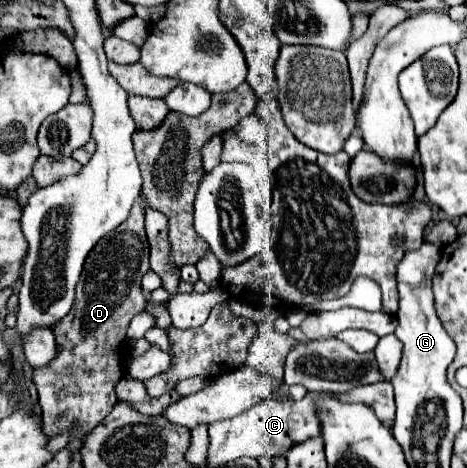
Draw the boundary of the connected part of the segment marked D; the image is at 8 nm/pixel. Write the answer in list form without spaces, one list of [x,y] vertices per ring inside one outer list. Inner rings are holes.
[[[137,202],[129,218],[93,246],[75,288],[73,308],[53,326],[57,354],[49,364],[33,370],[43,410],[43,430],[49,438],[65,432],[71,434],[71,440],[85,438],[117,404],[115,384],[125,376],[125,368],[121,368],[111,348],[117,346],[127,352],[125,330],[131,318],[145,308],[141,276],[149,270],[149,244],[143,220],[145,212]]]

